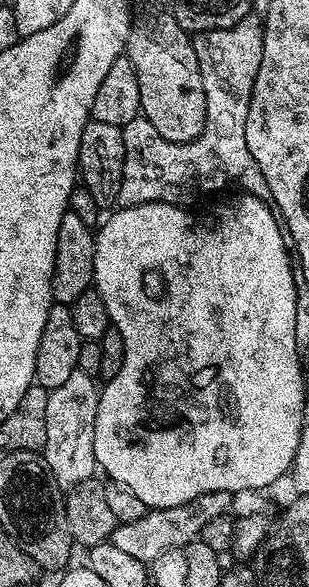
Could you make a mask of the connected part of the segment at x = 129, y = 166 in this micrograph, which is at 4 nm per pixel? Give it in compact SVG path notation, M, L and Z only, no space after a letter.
M256 17L239 18L233 26L207 30L193 38L199 68L205 72L205 80L218 80L218 83L212 82L207 87L212 102L208 118L215 118L215 112L229 112L229 128L237 130L237 138L227 138L227 132L213 132L219 144L213 144L213 136L201 134L193 142L168 142L159 136L159 132L155 132L144 116L131 120L131 124L121 127L125 159L121 186L116 196L121 206L138 206L148 202L189 202L197 190L213 190L213 186L221 186L221 182L229 182L229 178L237 178L251 190L271 196L271 188L267 188L263 172L259 172L251 156L251 148L247 148L245 135L249 101L253 95L253 77L257 74L263 37L262 19Z

